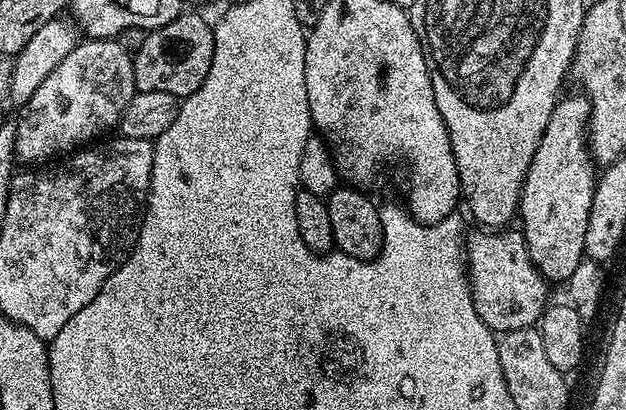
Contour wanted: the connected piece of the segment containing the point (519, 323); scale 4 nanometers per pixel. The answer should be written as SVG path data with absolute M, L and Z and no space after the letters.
M477 230L467 236L467 271L479 318L494 334L532 328L550 303L550 285L533 264L526 237L520 231Z

